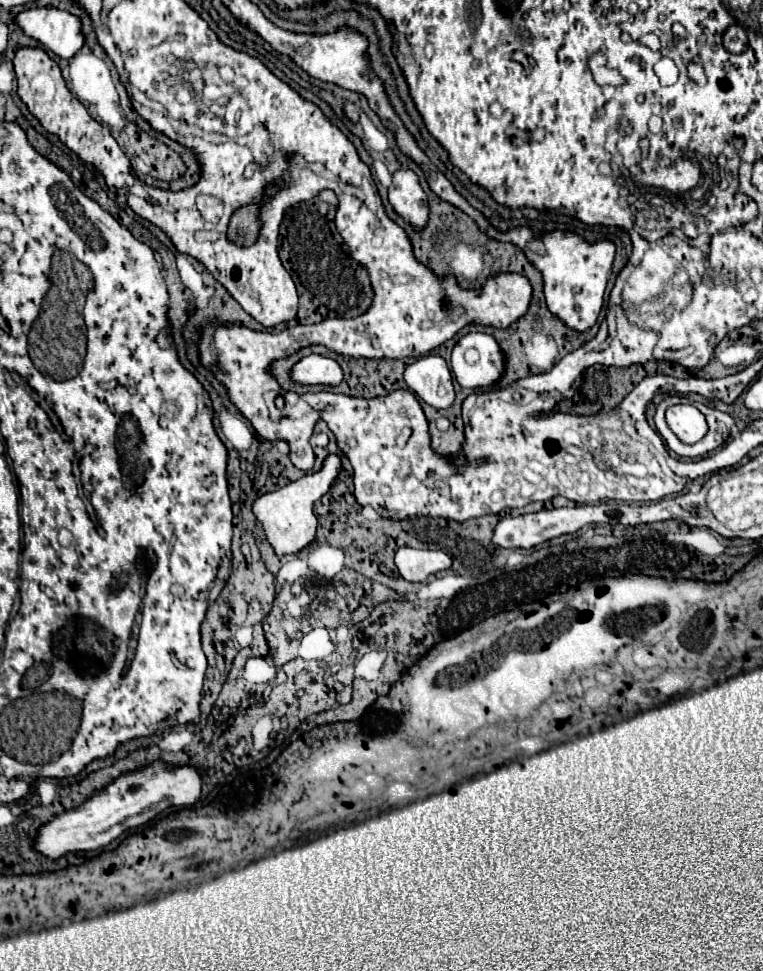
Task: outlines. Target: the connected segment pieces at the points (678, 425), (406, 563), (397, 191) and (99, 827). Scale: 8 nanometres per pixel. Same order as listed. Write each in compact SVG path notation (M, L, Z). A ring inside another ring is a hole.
M674 404L666 410L666 424L684 444L696 444L708 434L706 416L692 404Z
M404 546L396 552L396 566L404 580L424 582L430 574L450 568L452 560L442 550L417 550Z
M398 170L392 178L390 204L398 216L410 224L424 224L428 220L428 198L412 170Z
M156 760L132 772L124 772L114 778L108 786L96 790L80 806L74 806L62 814L56 814L50 822L38 828L38 834L32 842L34 852L56 860L68 852L86 852L98 850L118 838L124 830L142 826L152 820L156 814L170 806L192 806L202 792L202 774L194 766L174 766L164 760Z

